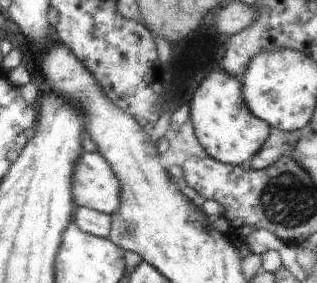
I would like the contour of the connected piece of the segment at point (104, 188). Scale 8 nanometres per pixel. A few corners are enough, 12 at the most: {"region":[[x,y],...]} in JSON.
{"region":[[98,152],[81,154],[72,180],[78,206],[110,216],[120,179]]}

